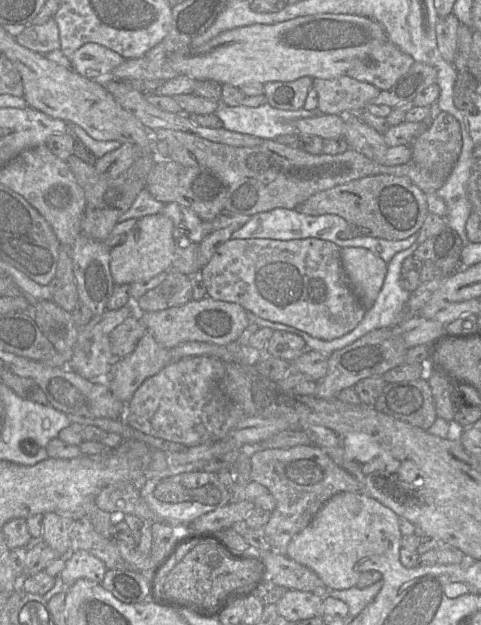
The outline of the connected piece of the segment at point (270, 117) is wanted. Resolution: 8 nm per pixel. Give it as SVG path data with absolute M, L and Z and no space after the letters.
M266 103L258 107L220 105L214 114L221 119L223 128L226 130L274 140L281 135L297 134L294 120L311 117L319 113L304 108L295 111L281 110Z

